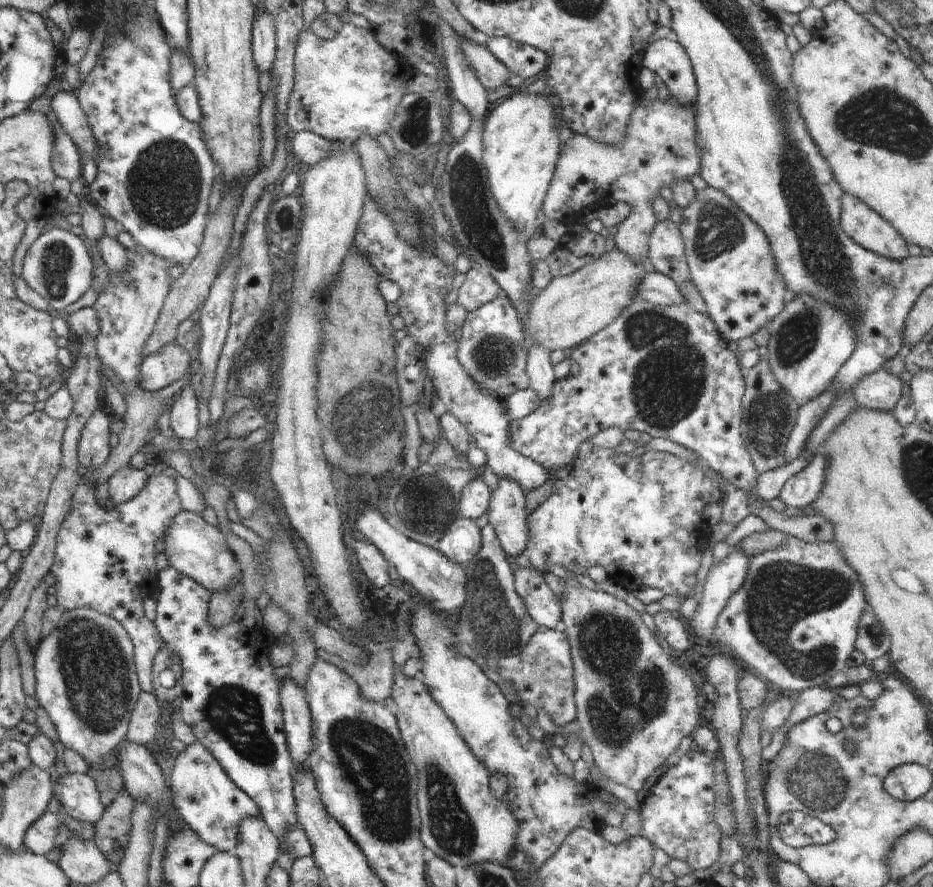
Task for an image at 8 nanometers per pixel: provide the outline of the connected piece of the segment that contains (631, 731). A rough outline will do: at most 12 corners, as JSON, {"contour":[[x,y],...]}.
{"contour":[[564,578],[576,722],[638,792],[702,700],[639,610]]}

